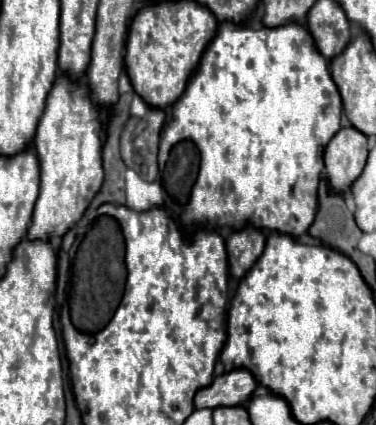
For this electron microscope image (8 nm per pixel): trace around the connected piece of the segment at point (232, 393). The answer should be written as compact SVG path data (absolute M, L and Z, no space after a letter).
M237 368L215 376L215 380L195 394L195 408L217 408L245 404L253 394L257 382L245 368Z

